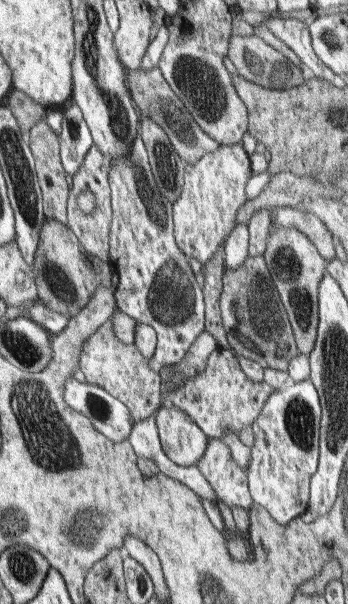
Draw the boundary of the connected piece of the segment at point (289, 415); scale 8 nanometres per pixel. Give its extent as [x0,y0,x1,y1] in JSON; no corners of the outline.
[245,379,321,525]

